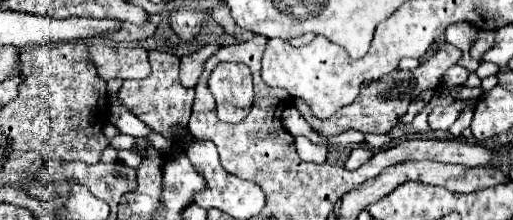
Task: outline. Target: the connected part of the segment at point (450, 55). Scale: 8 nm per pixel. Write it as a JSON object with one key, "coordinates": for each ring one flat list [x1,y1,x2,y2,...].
{"coordinates":[[445,45,443,49,439,49,429,61,421,63,417,69,413,71,391,71,387,73,387,77,381,77,377,81,369,81,369,83,363,83,361,85,361,93,357,95,357,99,347,105,347,107,341,107,335,117,329,117,325,121,317,119,309,105,303,101,303,99,295,99,293,105,299,109,299,113,307,119,307,123,321,135,325,137,331,137,331,135,339,135,343,131,349,131,349,129,355,129,355,131,363,131,363,133,389,133,391,127,395,127,395,123,399,121,399,117,403,117,403,113,407,113,407,107,409,107,409,101,413,101,415,97,419,97,419,93,427,87,431,89,437,89,441,85,441,77,443,73,455,65,461,57,461,51,453,45]]}

